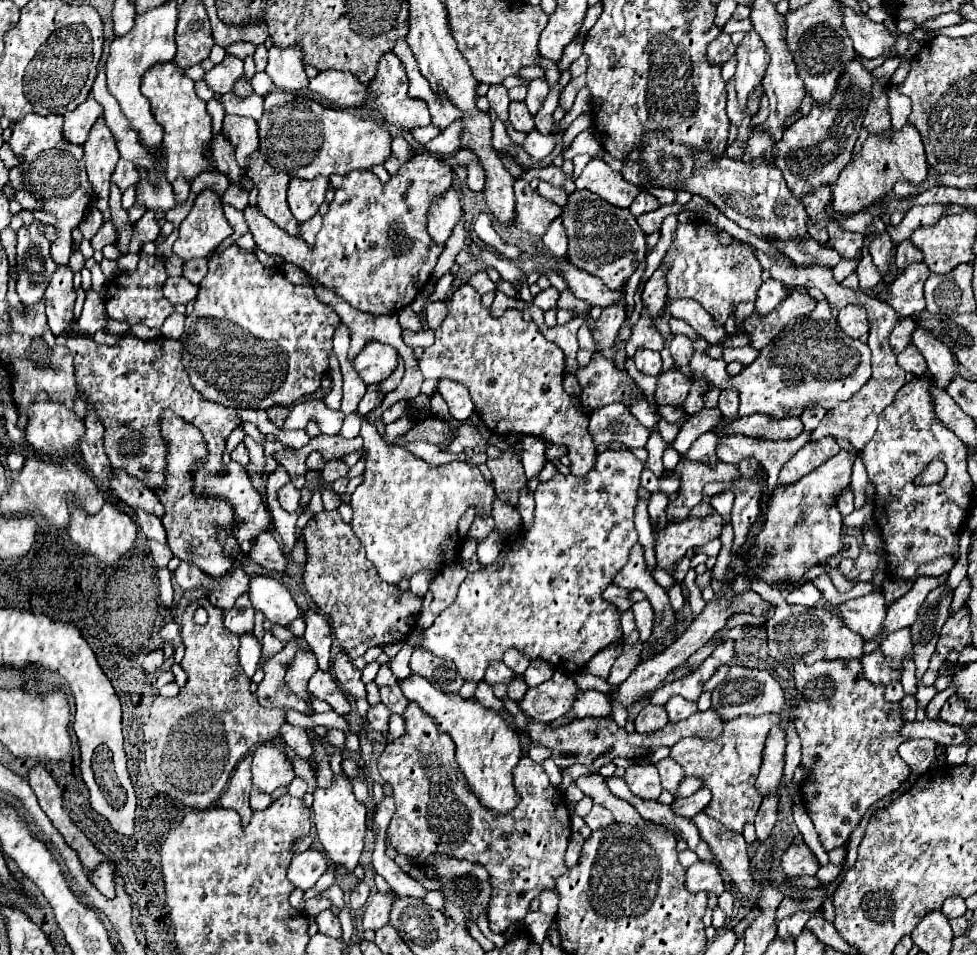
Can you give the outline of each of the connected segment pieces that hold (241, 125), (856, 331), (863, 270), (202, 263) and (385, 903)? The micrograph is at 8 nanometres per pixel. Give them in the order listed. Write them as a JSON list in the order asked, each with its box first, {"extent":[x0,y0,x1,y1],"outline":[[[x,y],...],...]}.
[{"extent":[224,116,258,170],"outline":[[[230,116],[224,118],[224,134],[234,144],[236,150],[236,162],[242,170],[246,170],[246,162],[254,150],[258,150],[258,124],[254,118],[246,116]]]},{"extent":[838,306,868,342],"outline":[[[858,306],[842,308],[838,312],[838,324],[850,338],[856,338],[860,342],[868,340],[868,318]]]},{"extent":[856,236,882,290],"outline":[[[871,236],[864,237],[864,246],[862,249],[862,262],[858,264],[858,270],[856,270],[856,274],[858,274],[858,278],[860,278],[860,288],[862,290],[868,290],[868,288],[874,288],[880,280],[882,280],[882,274],[880,274],[880,270],[872,264],[872,256],[870,256],[868,251],[868,245],[872,240]]]},{"extent":[182,258,208,285],"outline":[[[195,258],[185,261],[182,275],[195,285],[199,285],[208,272],[208,258]]]},{"extent":[364,894,396,930],"outline":[[[376,894],[374,900],[368,904],[366,912],[364,912],[364,930],[378,930],[382,926],[388,924],[388,914],[390,914],[390,906],[394,902],[396,894]]]}]

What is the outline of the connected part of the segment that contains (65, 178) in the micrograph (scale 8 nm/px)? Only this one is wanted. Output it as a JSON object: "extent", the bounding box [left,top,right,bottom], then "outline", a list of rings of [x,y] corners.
{"extent":[8,114,94,266],"outline":[[[28,114],[14,124],[12,136],[8,140],[12,152],[22,160],[20,168],[24,170],[24,190],[36,198],[44,214],[56,216],[56,240],[50,246],[50,254],[58,266],[68,264],[68,258],[72,254],[70,234],[82,222],[94,200],[94,190],[84,166],[84,144],[64,142],[62,126],[64,120],[58,114]]]}

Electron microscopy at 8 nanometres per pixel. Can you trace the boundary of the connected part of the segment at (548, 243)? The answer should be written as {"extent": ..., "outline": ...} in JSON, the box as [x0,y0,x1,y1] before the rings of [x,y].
{"extent":[542,218,568,258],"outline":[[[556,218],[556,222],[552,222],[552,226],[548,226],[546,234],[542,236],[544,246],[550,250],[552,256],[556,258],[564,258],[566,256],[566,248],[568,248],[568,238],[562,226],[562,220]]]}

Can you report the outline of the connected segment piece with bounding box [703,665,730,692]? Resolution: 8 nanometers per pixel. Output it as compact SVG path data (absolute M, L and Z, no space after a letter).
M728 665L721 666L715 674L706 682L703 690L712 692L721 682L726 679L730 667Z

